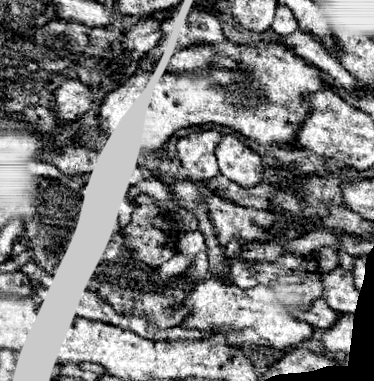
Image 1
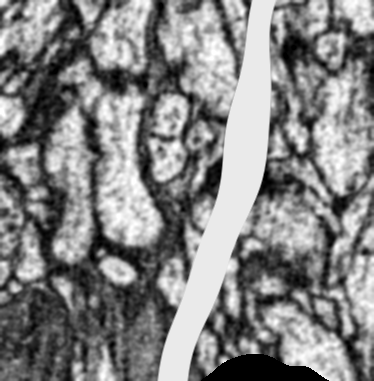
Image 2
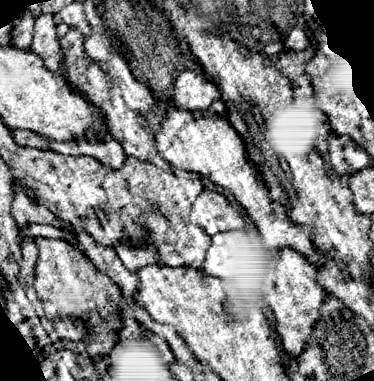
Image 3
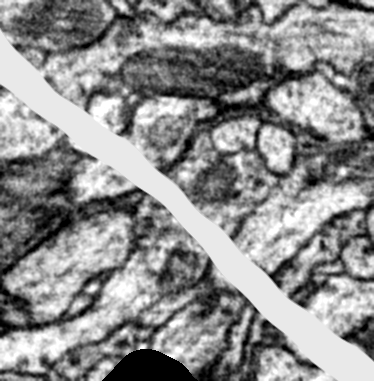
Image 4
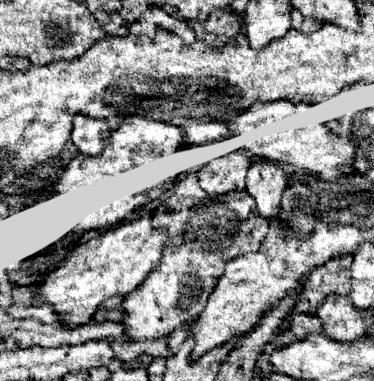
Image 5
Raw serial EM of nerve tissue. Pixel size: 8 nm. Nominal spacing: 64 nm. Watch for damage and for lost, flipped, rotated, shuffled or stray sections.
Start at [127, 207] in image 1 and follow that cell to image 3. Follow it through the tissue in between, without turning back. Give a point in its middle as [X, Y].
[112, 154]

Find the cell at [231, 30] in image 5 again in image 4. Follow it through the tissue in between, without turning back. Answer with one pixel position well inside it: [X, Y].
[223, 8]

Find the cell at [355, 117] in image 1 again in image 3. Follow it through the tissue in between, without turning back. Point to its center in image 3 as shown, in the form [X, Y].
[289, 290]

